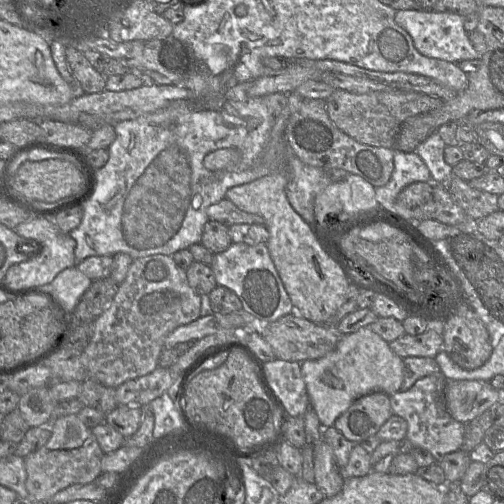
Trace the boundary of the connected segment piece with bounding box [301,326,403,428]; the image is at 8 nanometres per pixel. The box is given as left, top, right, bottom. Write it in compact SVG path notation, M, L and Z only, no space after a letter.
M366 326L356 332L339 335L336 348L320 359L302 362L301 373L310 405L321 426L328 428L360 397L373 392L390 396L400 391L403 358L396 355L388 342Z

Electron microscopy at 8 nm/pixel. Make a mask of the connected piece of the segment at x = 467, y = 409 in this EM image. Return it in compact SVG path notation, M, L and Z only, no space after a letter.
M447 381L445 406L453 419L467 424L487 409L502 401L502 392L494 389L489 381Z

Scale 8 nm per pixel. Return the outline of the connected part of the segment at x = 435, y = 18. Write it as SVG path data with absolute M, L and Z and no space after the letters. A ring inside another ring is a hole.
M425 9L399 10L395 13L396 23L409 33L415 48L422 55L452 63L477 58L477 52L464 29L464 17L455 13Z

